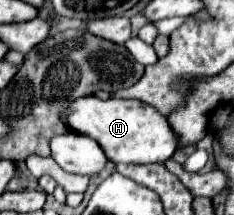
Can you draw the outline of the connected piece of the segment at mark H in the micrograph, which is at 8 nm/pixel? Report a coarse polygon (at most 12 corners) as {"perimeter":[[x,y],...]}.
{"perimeter":[[84,96],[66,124],[114,164],[162,164],[180,146],[138,100]]}

